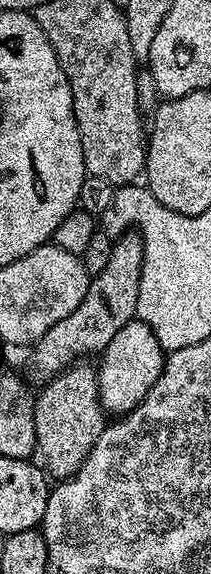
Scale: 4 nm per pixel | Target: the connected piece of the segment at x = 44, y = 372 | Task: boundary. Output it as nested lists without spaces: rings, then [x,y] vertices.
[[[127,232],[114,238],[112,260],[104,272],[93,275],[90,287],[86,290],[86,299],[78,305],[60,324],[54,324],[46,335],[34,343],[34,370],[42,380],[50,380],[61,374],[69,366],[79,361],[81,354],[101,355],[108,344],[112,344],[112,336],[124,328],[124,324],[135,321],[140,296],[140,272],[144,264],[144,248],[142,236],[137,232]]]

